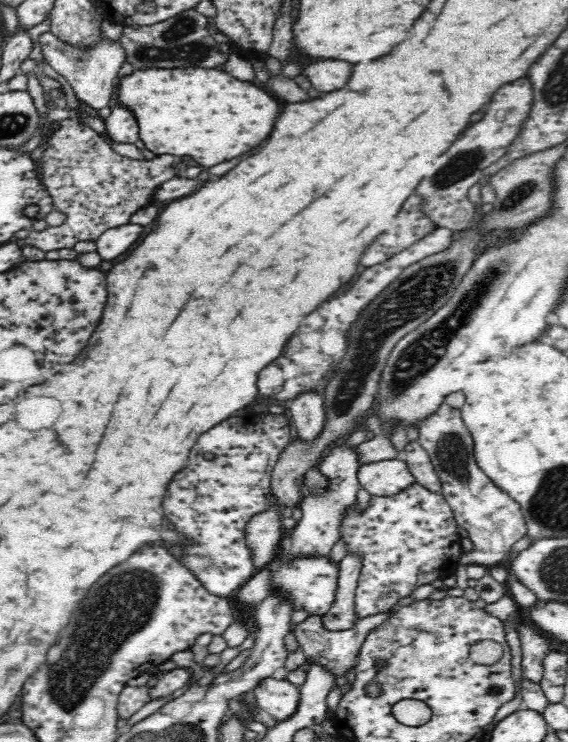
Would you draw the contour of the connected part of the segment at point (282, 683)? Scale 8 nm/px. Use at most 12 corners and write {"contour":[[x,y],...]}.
{"contour":[[264,678],[258,708],[277,724],[298,711],[301,692],[284,679]]}

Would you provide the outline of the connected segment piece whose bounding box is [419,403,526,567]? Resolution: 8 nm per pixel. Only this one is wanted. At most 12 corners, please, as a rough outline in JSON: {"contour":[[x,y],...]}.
{"contour":[[442,404],[419,443],[473,544],[494,566],[526,534],[519,504],[480,470],[459,408]]}

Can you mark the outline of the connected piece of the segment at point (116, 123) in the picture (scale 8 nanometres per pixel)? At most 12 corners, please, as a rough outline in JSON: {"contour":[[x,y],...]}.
{"contour":[[121,106],[103,116],[103,138],[116,144],[139,139],[134,115]]}

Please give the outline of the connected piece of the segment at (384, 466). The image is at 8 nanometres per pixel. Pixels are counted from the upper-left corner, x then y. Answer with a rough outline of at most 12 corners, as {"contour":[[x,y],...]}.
{"contour":[[403,457],[363,465],[357,475],[373,496],[417,484]]}

